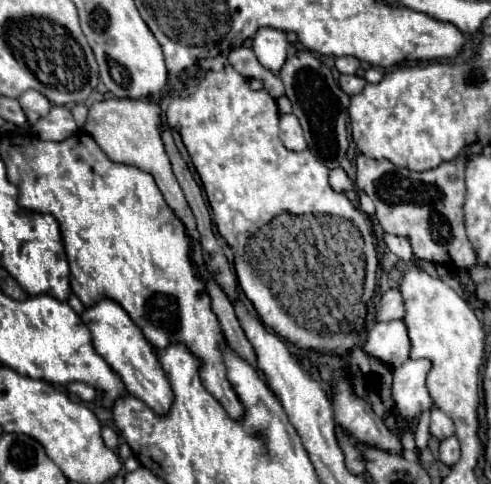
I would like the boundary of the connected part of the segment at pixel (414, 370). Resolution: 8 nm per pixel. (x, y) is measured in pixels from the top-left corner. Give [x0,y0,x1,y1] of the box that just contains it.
[393,359,433,421]

